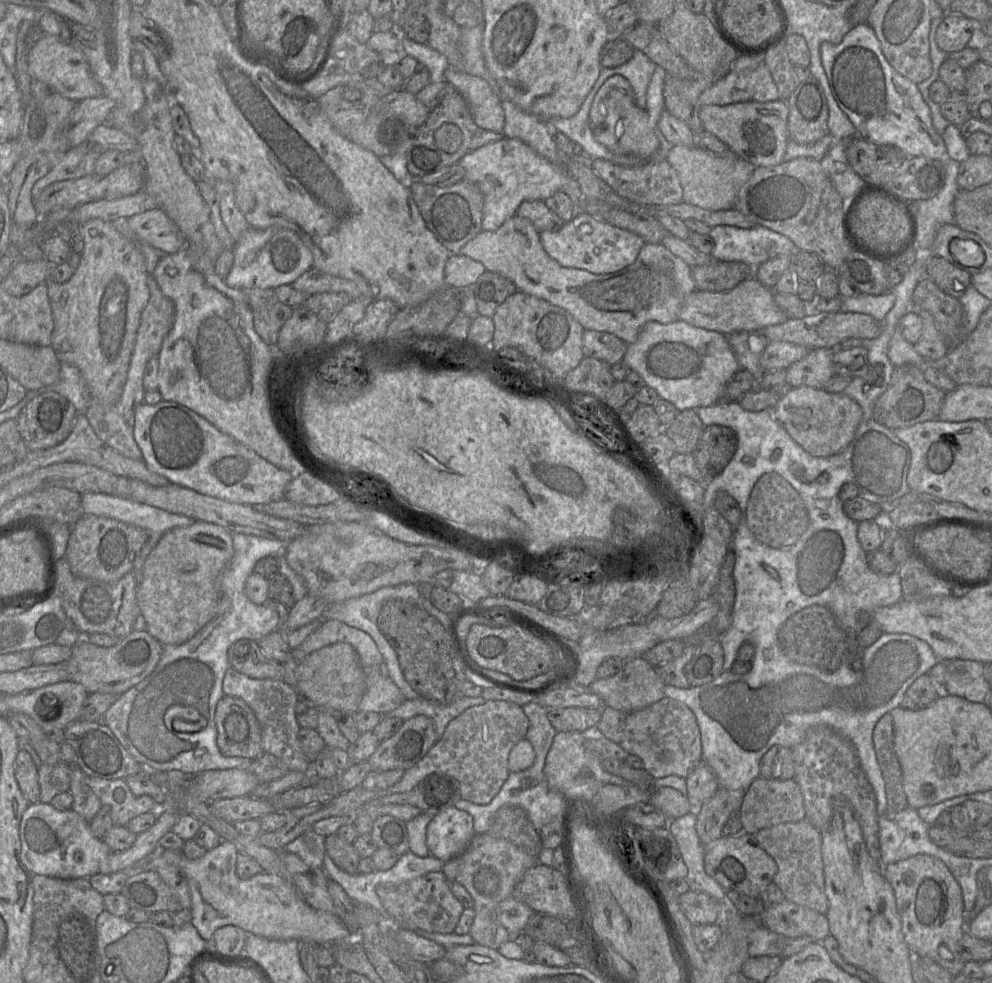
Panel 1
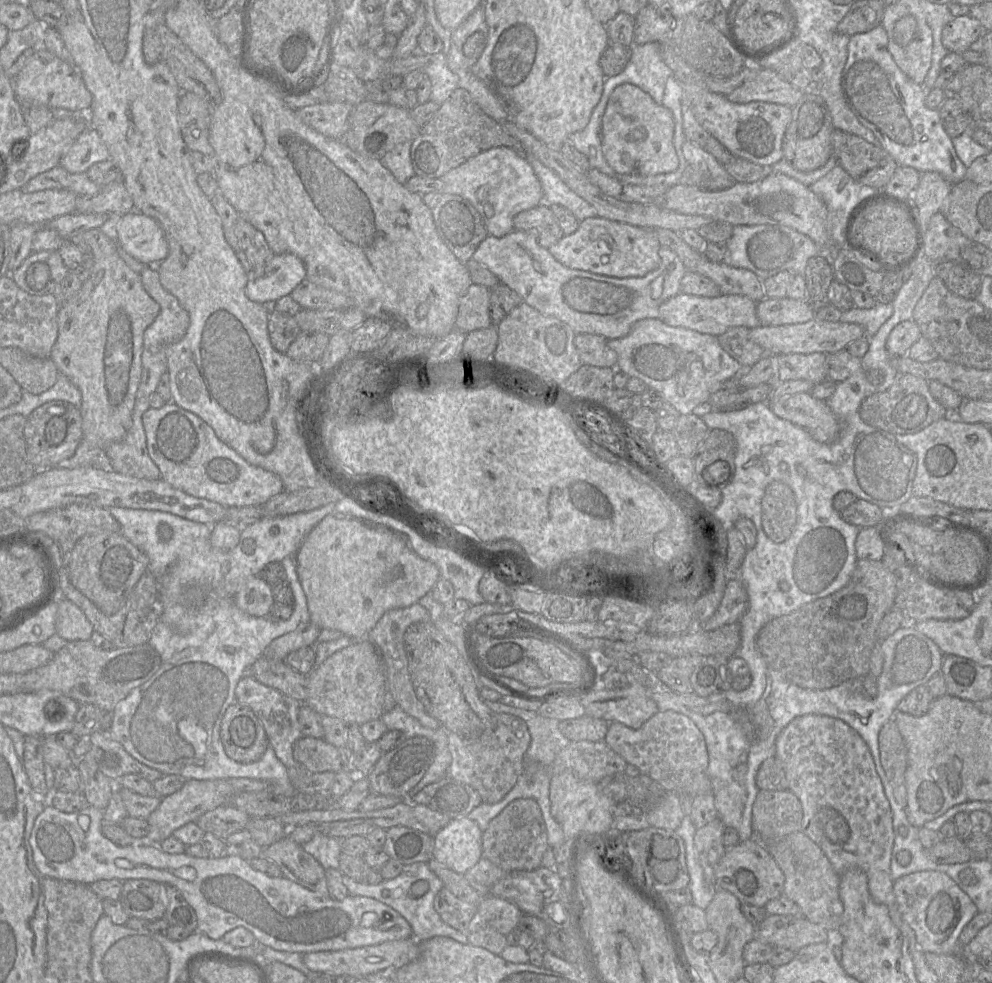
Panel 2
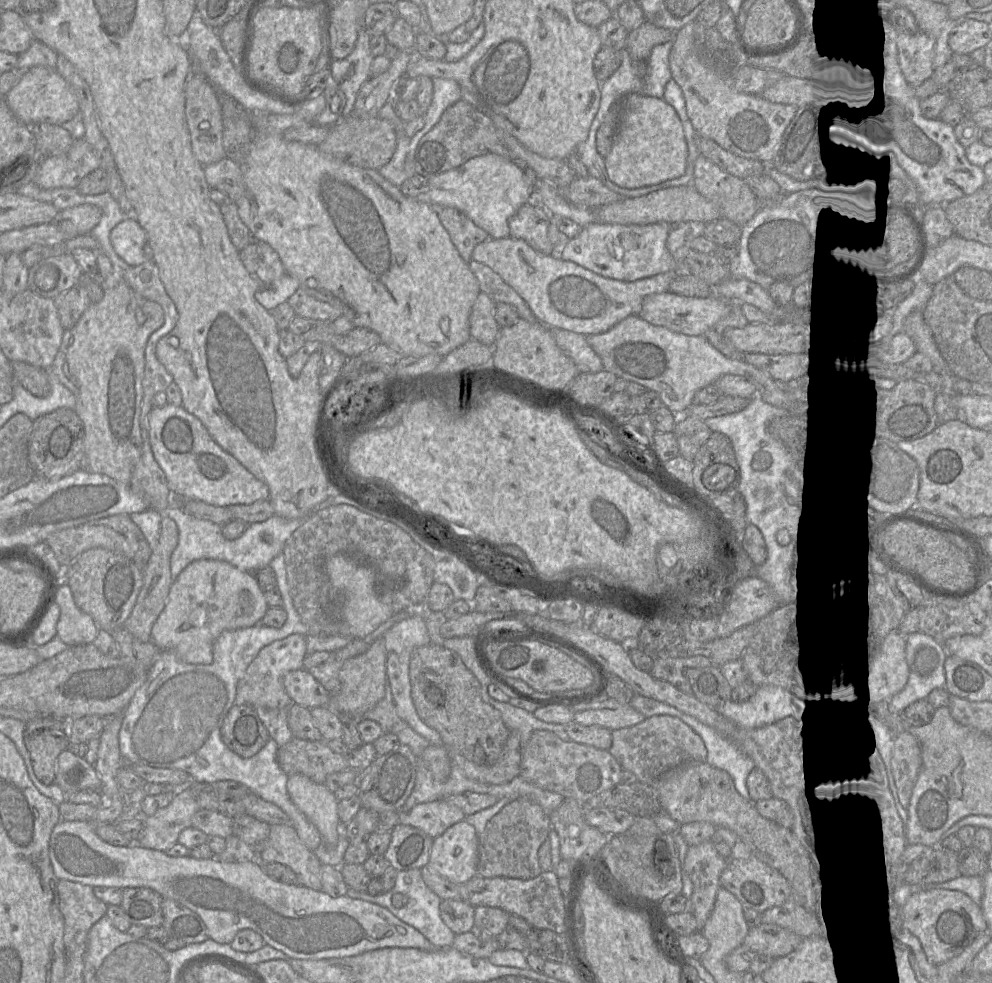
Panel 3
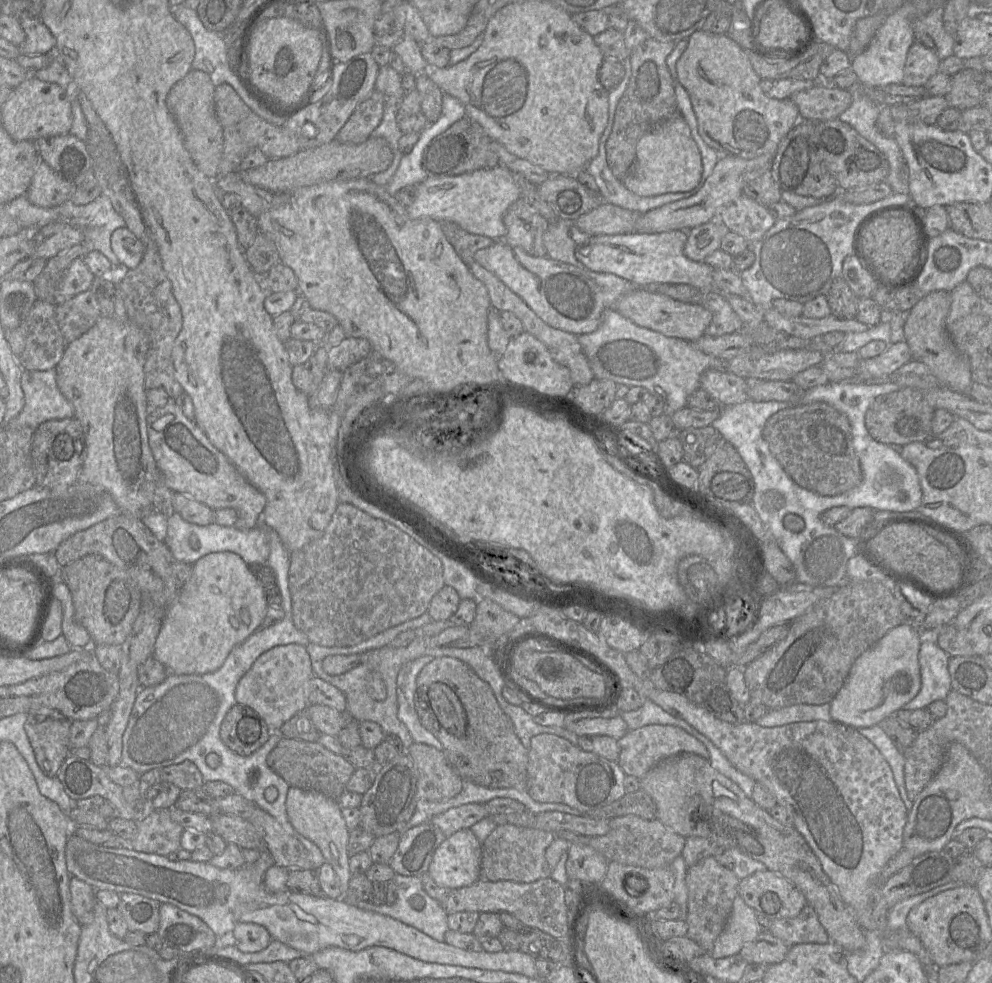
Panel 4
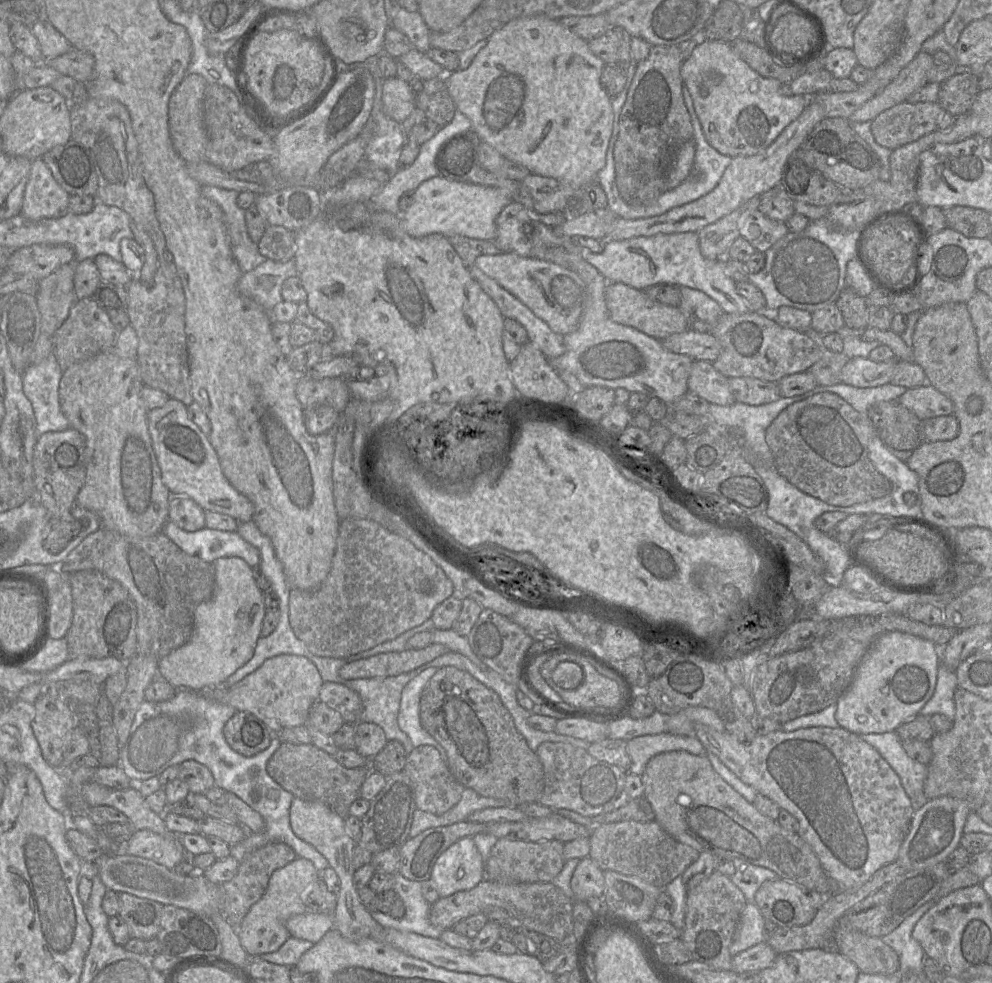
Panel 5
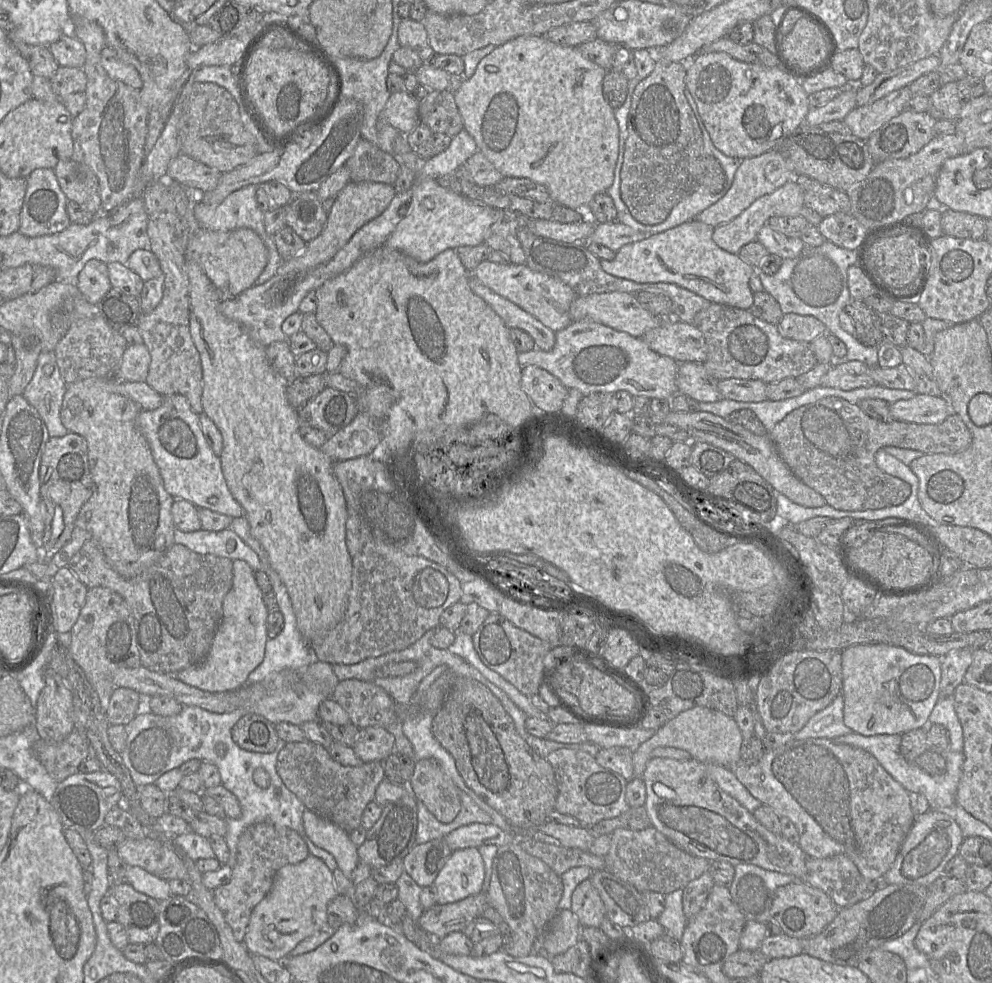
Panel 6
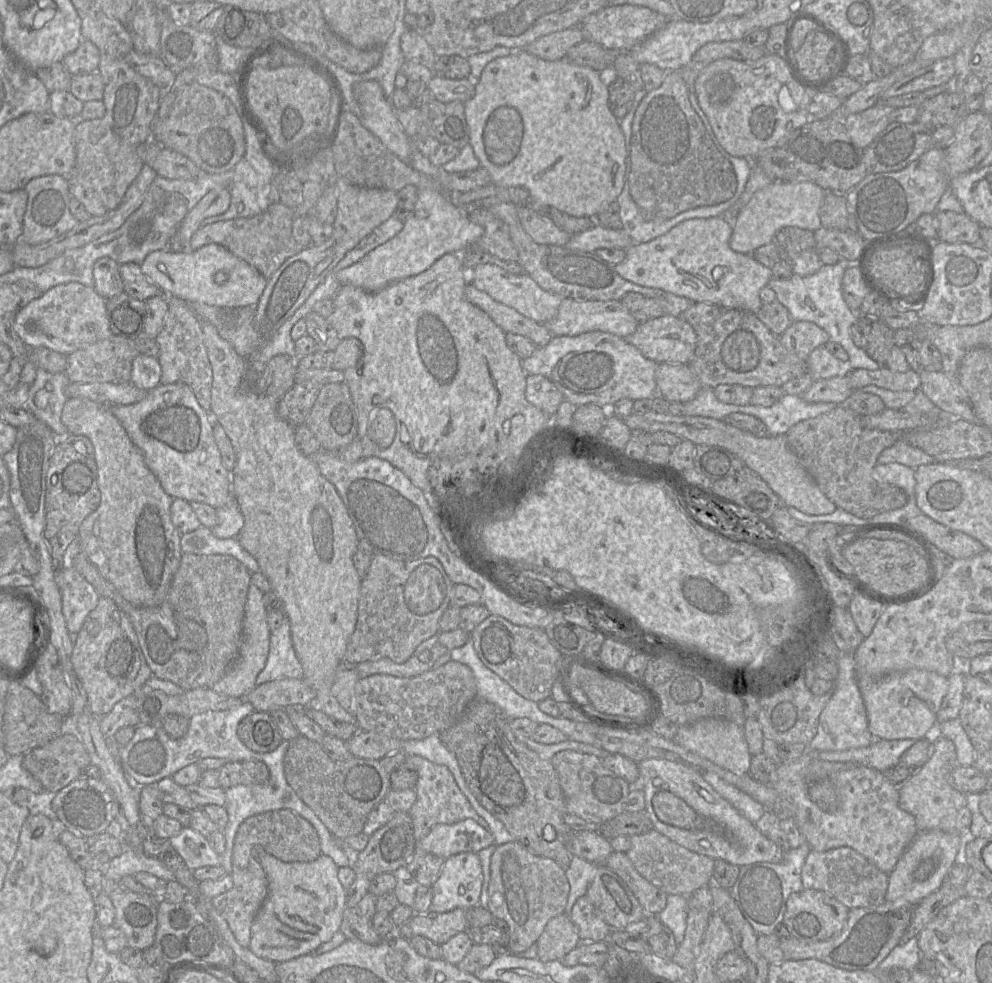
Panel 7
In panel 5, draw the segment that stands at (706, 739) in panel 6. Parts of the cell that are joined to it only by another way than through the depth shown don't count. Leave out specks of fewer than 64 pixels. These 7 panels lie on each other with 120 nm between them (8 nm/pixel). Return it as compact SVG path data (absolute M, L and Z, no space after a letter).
M691 706L668 716L667 731L675 735L695 736L695 723L702 723L717 731L726 731L717 711L702 706Z

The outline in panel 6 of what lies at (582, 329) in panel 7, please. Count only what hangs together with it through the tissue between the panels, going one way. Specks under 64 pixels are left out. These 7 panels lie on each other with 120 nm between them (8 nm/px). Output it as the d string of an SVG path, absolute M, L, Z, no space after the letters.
M596 293L576 296L570 305L571 322L591 320L634 337L657 327L662 318L642 307L634 294Z

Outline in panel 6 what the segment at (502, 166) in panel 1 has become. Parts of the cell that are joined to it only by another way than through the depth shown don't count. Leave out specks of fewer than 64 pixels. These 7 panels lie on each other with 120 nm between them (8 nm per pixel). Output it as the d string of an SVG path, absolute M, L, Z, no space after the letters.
M400 133L395 139L393 156L400 165L405 165L415 174L411 210L398 223L385 246L420 263L426 263L446 249L482 244L491 225L497 220L500 209L484 203L474 203L442 186L437 179L424 175L423 160L409 145L406 135Z

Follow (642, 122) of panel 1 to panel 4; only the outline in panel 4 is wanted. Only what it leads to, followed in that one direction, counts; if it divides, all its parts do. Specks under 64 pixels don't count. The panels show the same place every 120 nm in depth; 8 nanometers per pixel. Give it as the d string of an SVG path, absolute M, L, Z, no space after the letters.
M677 113L641 137L632 171L622 182L629 191L641 196L686 192L705 181L702 180L702 169L701 154L690 127L684 117Z

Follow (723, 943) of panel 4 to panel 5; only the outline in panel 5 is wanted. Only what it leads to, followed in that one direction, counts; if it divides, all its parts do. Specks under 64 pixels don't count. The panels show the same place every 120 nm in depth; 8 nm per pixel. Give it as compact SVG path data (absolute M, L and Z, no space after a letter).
M747 902L743 908L729 949L732 957L765 941L764 917L754 903Z

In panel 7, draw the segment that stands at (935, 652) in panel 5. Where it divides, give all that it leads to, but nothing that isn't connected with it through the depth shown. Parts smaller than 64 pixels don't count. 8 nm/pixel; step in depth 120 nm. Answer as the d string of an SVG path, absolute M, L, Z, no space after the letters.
M909 669L891 673L859 689L868 729L875 740L922 739L935 734L936 714L948 691L948 677L927 670Z

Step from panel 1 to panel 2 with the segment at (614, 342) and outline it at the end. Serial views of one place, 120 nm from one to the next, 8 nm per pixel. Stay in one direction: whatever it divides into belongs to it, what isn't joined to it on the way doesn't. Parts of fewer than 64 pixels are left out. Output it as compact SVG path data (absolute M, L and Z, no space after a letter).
M576 334L574 344L578 350L582 364L601 368L616 368L618 356L616 352L608 346L607 340L604 337L591 334Z

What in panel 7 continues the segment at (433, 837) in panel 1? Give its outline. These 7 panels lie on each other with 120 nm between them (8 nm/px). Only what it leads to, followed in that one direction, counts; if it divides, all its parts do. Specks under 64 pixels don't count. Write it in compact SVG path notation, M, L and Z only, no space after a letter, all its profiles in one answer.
M462 852L446 858L432 886L430 911L443 913L479 905L483 879L483 869L477 853Z

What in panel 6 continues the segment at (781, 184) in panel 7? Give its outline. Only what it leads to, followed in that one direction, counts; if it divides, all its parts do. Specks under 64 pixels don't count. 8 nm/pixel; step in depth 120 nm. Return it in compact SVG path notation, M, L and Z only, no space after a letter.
M791 179L773 192L757 198L730 221L714 227L712 239L721 249L731 254L738 254L744 245L756 240L759 230L767 224L769 218L774 216L802 216L803 206L803 191L796 180Z

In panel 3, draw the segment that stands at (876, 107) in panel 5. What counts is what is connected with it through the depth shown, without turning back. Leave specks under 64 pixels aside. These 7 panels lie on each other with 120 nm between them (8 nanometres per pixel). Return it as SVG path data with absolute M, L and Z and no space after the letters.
M923 31L901 32L898 38L899 65L910 85L919 85L933 73L934 40Z

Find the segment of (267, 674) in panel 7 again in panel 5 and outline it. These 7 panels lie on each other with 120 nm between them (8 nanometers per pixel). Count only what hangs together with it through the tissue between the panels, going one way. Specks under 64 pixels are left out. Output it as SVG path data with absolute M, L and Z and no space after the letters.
M289 606L288 610L285 611L285 615L280 614L275 630L269 636L261 636L258 639L253 657L231 674L223 685L234 685L259 668L267 659L282 654L303 656L311 661L312 653L307 646L297 638L291 628L289 622Z

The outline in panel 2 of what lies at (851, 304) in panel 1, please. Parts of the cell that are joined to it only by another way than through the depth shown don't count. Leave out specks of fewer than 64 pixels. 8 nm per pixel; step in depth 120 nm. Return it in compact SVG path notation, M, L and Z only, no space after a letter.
M878 301L870 309L853 307L843 312L840 322L862 326L865 329L865 336L870 338L878 332L881 326L893 315L893 312L893 303Z

